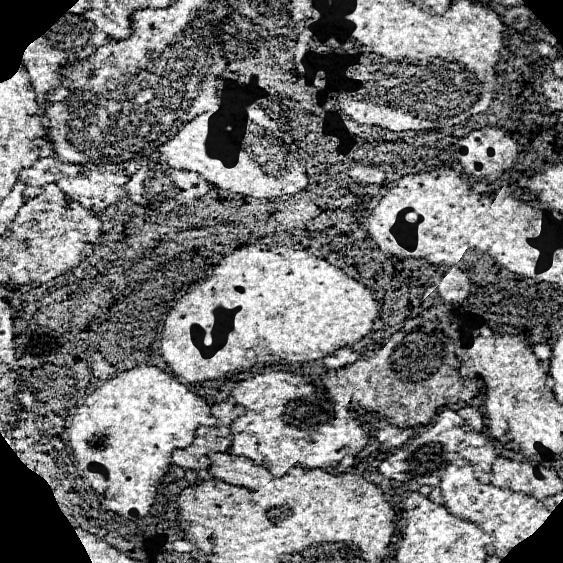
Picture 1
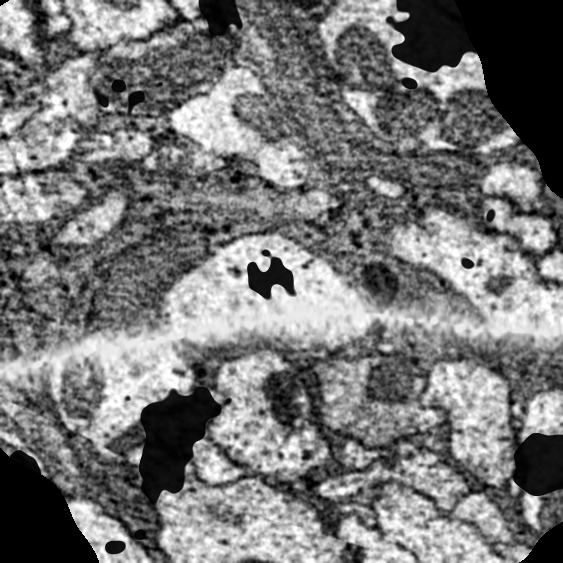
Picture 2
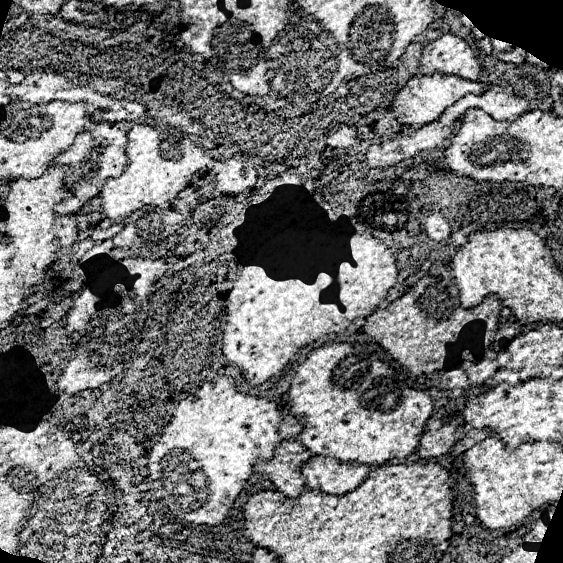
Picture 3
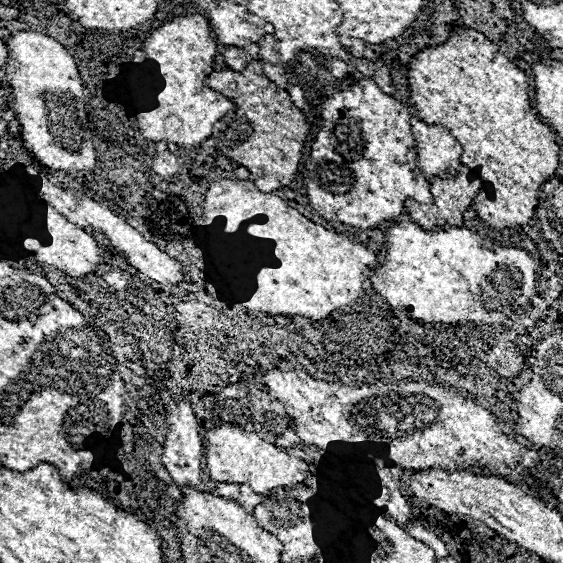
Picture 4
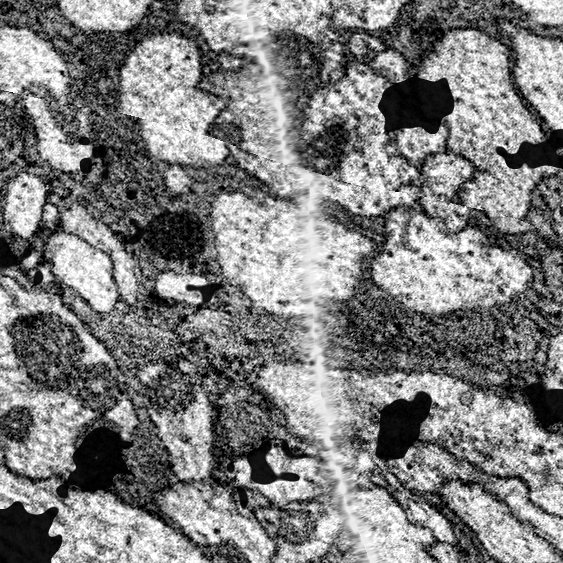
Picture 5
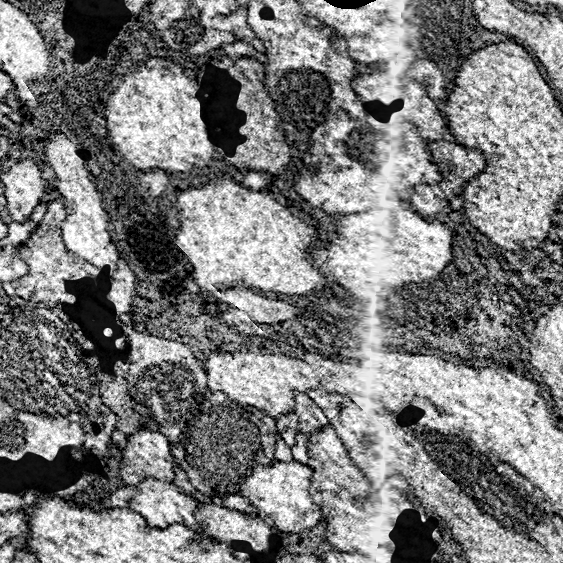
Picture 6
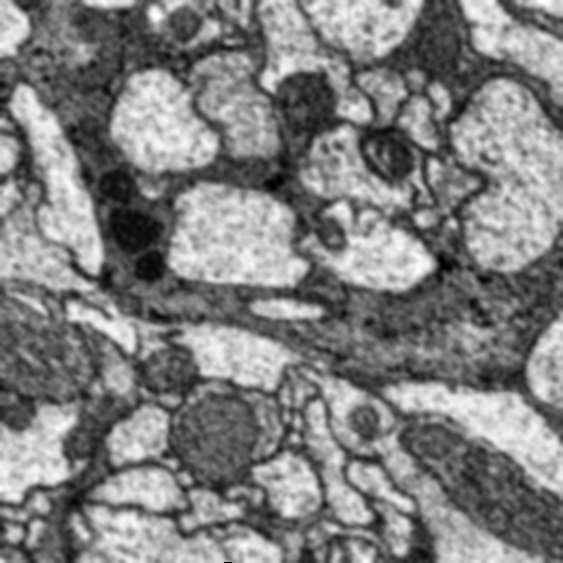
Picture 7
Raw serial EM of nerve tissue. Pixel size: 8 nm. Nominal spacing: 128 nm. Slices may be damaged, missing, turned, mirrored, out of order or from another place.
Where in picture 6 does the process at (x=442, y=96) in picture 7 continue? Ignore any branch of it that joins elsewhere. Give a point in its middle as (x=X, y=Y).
(x=428, y=73)

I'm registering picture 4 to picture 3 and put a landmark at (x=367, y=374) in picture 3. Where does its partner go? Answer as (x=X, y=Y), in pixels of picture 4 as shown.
(x=330, y=165)

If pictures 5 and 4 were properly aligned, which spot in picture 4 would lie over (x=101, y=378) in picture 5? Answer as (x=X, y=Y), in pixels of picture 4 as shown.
(x=87, y=365)

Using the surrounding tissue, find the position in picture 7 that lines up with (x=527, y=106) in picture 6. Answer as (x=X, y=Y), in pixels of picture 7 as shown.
(x=523, y=122)

